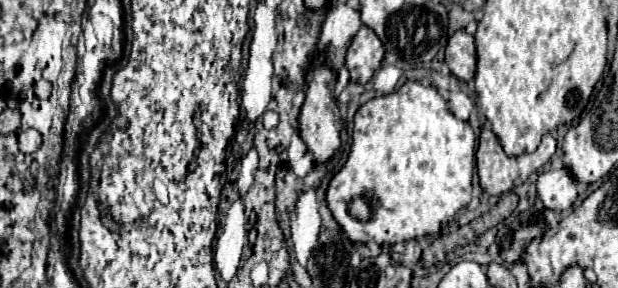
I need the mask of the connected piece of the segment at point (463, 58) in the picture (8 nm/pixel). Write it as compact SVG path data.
M465 30L455 32L449 38L449 44L445 48L445 62L451 68L451 72L463 80L469 82L475 78L477 68L477 54L475 54L475 40Z

